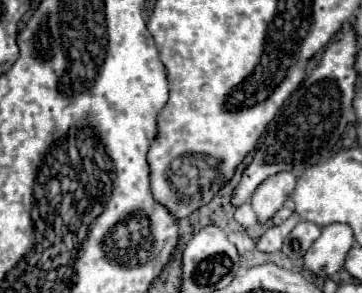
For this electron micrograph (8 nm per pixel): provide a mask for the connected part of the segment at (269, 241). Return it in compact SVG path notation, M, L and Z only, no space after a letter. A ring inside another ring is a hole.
M291 215L285 223L281 223L277 227L275 225L269 227L261 235L261 239L257 241L257 249L263 251L263 253L275 253L275 251L279 251L281 245L283 245L283 239L289 235L289 231L291 231L291 227L295 227L295 223L299 223L299 217Z

